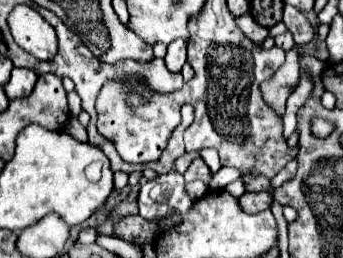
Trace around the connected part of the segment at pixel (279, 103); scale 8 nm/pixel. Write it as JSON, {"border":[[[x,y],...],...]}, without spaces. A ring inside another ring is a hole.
{"border":[[[295,50],[287,51],[285,63],[271,79],[260,85],[264,101],[281,117],[292,88],[298,84],[299,69],[299,54]]]}

